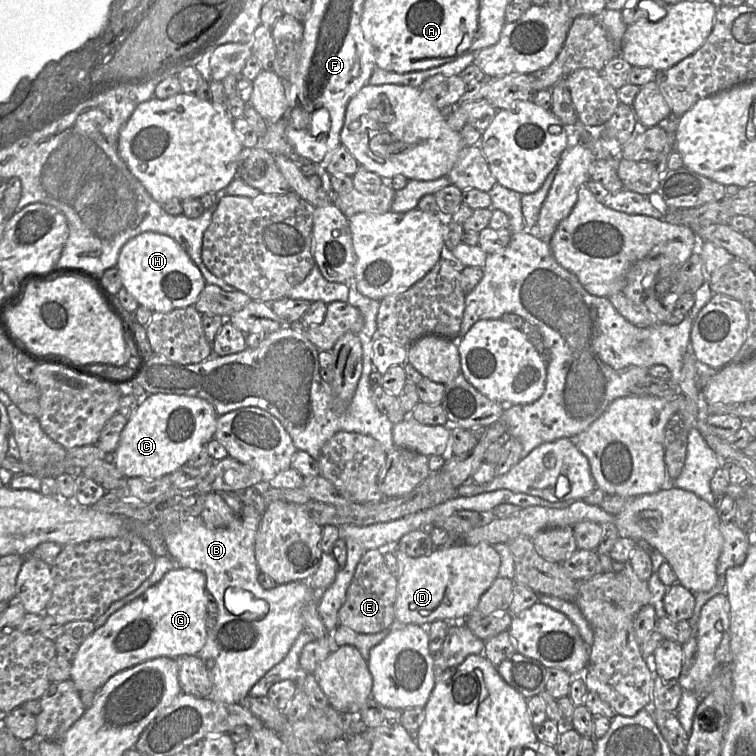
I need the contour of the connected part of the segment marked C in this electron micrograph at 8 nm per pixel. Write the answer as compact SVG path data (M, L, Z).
M164 393L148 395L140 400L120 434L114 464L127 478L158 479L168 475L214 438L217 418L214 407L204 399Z

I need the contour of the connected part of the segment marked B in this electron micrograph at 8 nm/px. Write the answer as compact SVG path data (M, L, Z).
M243 504L237 518L227 527L224 528L210 528L205 525L201 517L184 518L177 525L168 528L163 532L163 540L167 548L168 555L172 558L175 564L182 568L190 568L202 572L206 577L206 590L210 592L216 600L218 605L218 614L216 615L216 624L207 632L207 639L203 648L198 652L197 656L204 662L212 682L211 693L206 697L207 699L224 702L228 704L240 703L246 697L251 688L274 666L280 663L289 653L294 642L299 634L305 630L304 621L302 618L303 608L311 601L319 599L317 593L307 581L293 581L281 585L276 585L273 589L267 590L261 586L258 581L259 568L255 556L255 541L258 528L262 520L263 513L259 512L254 506Z

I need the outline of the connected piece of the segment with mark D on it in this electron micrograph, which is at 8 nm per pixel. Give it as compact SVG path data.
M480 542L476 545L459 545L449 548L435 548L429 555L410 557L398 549L397 543L391 546L402 563L398 578L397 600L395 605L395 624L416 624L428 627L436 620L463 622L475 610L480 597L499 576L501 558L492 544Z

